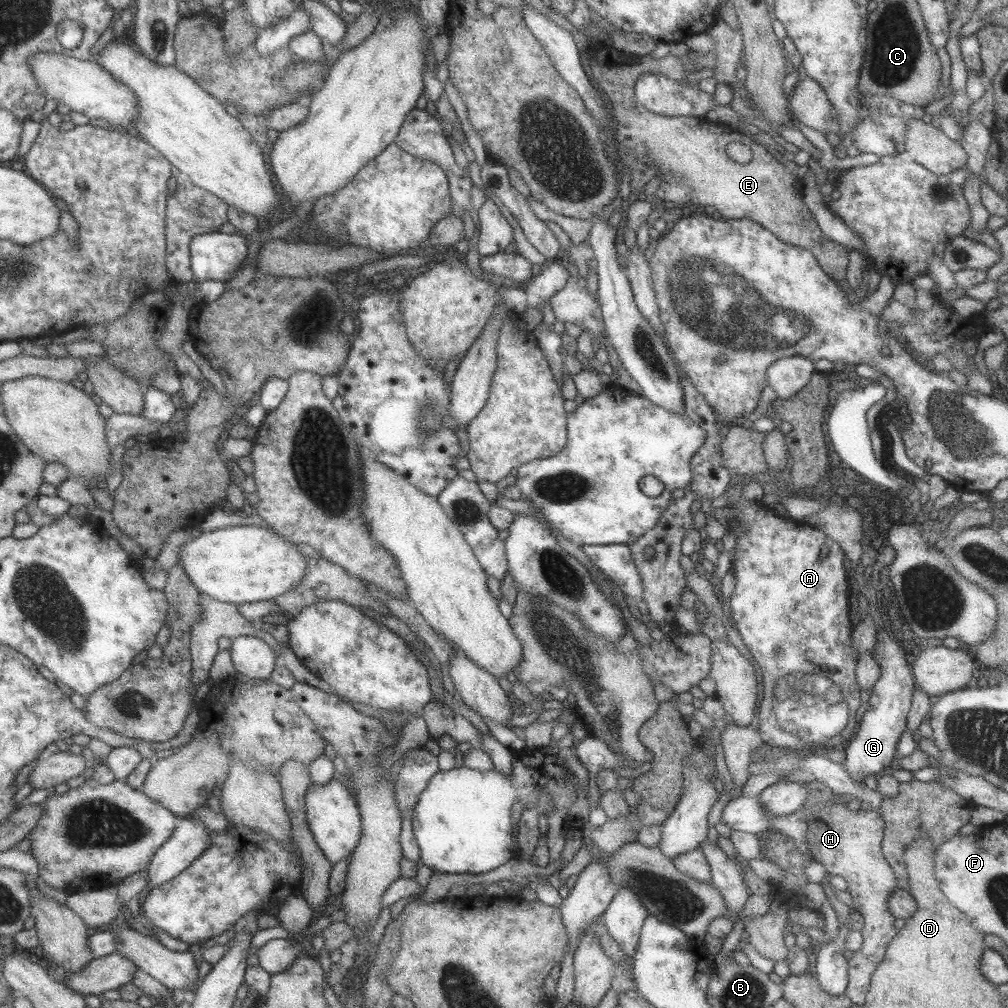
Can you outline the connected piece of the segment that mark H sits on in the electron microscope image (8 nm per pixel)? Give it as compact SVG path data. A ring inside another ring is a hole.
M831 803L806 816L805 843L813 861L821 863L825 871L846 881L846 892L851 895L855 911L863 917L861 948L847 960L848 984L844 995L861 1006L868 993L870 978L885 954L887 943L898 931L893 927L893 916L887 909L887 898L897 890L896 877L881 852L884 822L877 810L852 812L845 803Z

